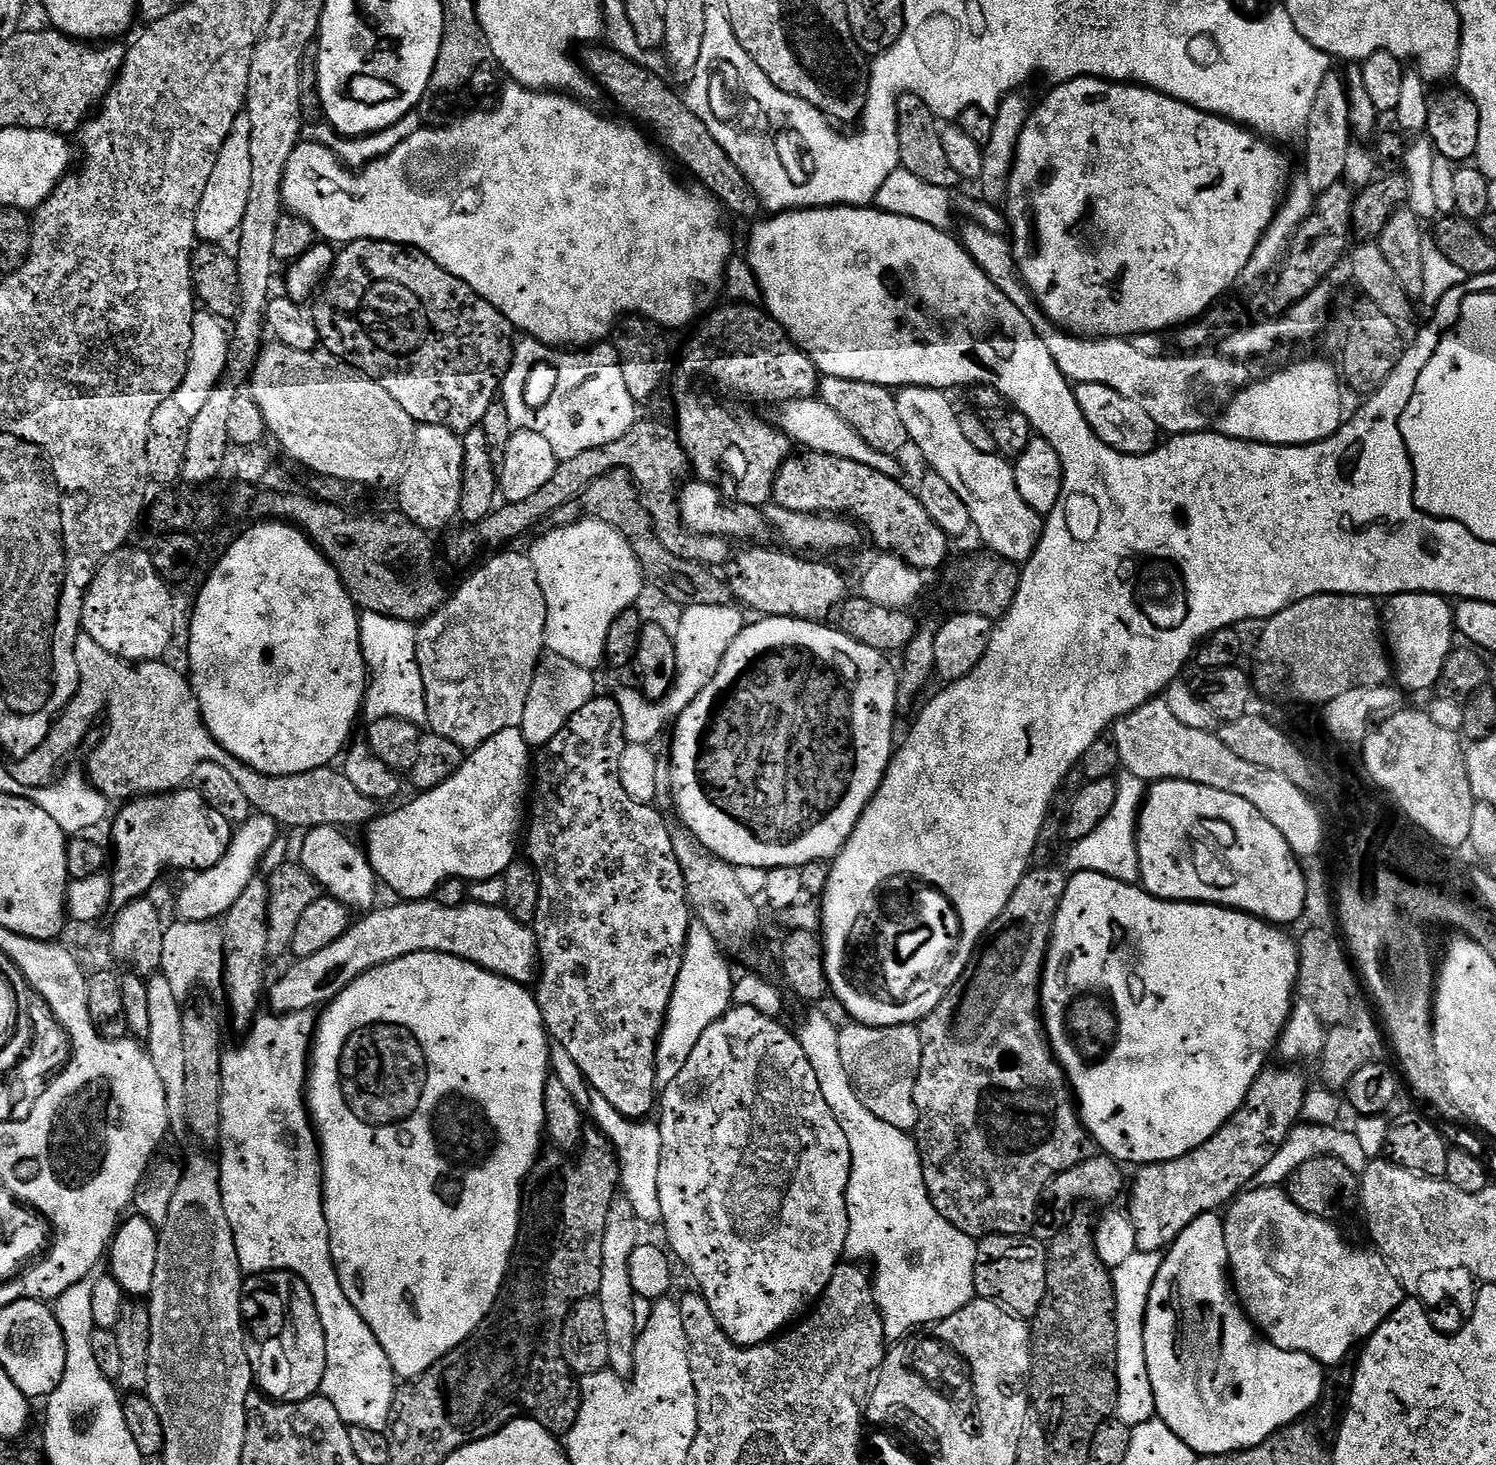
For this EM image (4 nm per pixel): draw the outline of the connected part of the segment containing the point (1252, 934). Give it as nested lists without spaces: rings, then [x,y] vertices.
[[[1077,872],[1069,879],[1066,886],[1066,894],[1060,899],[1060,909],[1054,922],[1052,941],[1048,947],[1048,957],[1044,963],[1044,974],[1040,977],[1040,1015],[1044,1021],[1044,1031],[1048,1033],[1048,1043],[1052,1045],[1052,1053],[1056,1056],[1057,1062],[1064,1067],[1064,1072],[1068,1076],[1068,1083],[1075,1099],[1078,1101],[1080,1119],[1083,1120],[1085,1128],[1088,1129],[1103,1155],[1111,1156],[1113,1160],[1119,1160],[1125,1165],[1136,1164],[1135,1166],[1164,1164],[1167,1160],[1182,1158],[1187,1152],[1192,1152],[1198,1146],[1205,1144],[1243,1106],[1250,1086],[1258,1079],[1260,1073],[1264,1071],[1269,1063],[1268,1055],[1271,1052],[1273,1055],[1282,1030],[1288,1021],[1288,1016],[1292,1013],[1294,989],[1297,987],[1300,978],[1300,949],[1297,941],[1295,939],[1291,940],[1284,932],[1287,931],[1283,927],[1273,926],[1258,916],[1249,916],[1247,912],[1238,912],[1234,908],[1222,908],[1218,904],[1159,900],[1156,896],[1151,896],[1149,892],[1144,891],[1143,887],[1136,884],[1123,884],[1121,880],[1115,880],[1106,874]]]

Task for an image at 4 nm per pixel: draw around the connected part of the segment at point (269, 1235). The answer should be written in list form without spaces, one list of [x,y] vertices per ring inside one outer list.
[[[286,1012],[283,1014],[265,1014],[257,1015],[252,1031],[243,1037],[244,1045],[241,1048],[236,1048],[233,1052],[230,1050],[224,1052],[222,1058],[222,1122],[220,1123],[220,1142],[218,1145],[218,1163],[220,1166],[220,1189],[222,1190],[222,1206],[226,1206],[226,1218],[230,1218],[230,1226],[234,1234],[234,1242],[238,1250],[238,1262],[240,1263],[240,1270],[245,1274],[252,1274],[257,1272],[292,1272],[298,1278],[302,1278],[306,1282],[306,1286],[310,1286],[310,1294],[314,1294],[314,1306],[318,1306],[318,1318],[322,1318],[322,1330],[326,1334],[326,1374],[322,1378],[322,1395],[325,1396],[330,1402],[334,1402],[334,1410],[338,1410],[338,1414],[344,1419],[345,1424],[354,1428],[369,1428],[375,1432],[384,1432],[389,1427],[390,1417],[392,1414],[392,1402],[396,1399],[396,1390],[398,1387],[398,1377],[396,1371],[390,1366],[390,1358],[386,1358],[386,1350],[382,1350],[382,1346],[378,1342],[378,1338],[374,1338],[374,1330],[370,1330],[370,1326],[366,1326],[366,1322],[362,1318],[362,1314],[358,1314],[358,1310],[354,1310],[354,1306],[350,1306],[350,1298],[346,1298],[346,1290],[342,1290],[342,1282],[336,1273],[334,1266],[334,1258],[330,1254],[330,1234],[326,1226],[326,1214],[324,1213],[324,1166],[320,1159],[320,1145],[318,1137],[314,1131],[314,1125],[310,1119],[310,1113],[306,1103],[306,1085],[308,1083],[308,1073],[310,1071],[310,1049],[314,1043],[314,1033],[318,1023],[317,1017],[309,1012]]]

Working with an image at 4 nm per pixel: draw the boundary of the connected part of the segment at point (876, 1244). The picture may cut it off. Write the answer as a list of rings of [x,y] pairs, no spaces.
[[[812,1012],[798,1031],[798,1039],[802,1050],[806,1050],[806,1058],[810,1058],[810,1066],[814,1066],[814,1074],[818,1074],[818,1086],[822,1086],[822,1098],[826,1098],[826,1106],[830,1106],[834,1118],[838,1118],[838,1126],[842,1126],[842,1134],[846,1134],[846,1142],[850,1142],[852,1173],[848,1183],[848,1233],[844,1255],[852,1262],[872,1260],[872,1289],[882,1318],[885,1341],[903,1341],[908,1338],[904,1336],[910,1335],[915,1328],[939,1324],[950,1318],[950,1314],[958,1314],[958,1310],[965,1308],[971,1300],[977,1299],[974,1286],[977,1241],[962,1234],[962,1230],[950,1226],[950,1222],[938,1214],[934,1202],[928,1197],[915,1139],[909,1133],[890,1126],[890,1122],[874,1118],[874,1114],[862,1106],[846,1074],[846,1066],[842,1066],[840,1028],[832,1025],[830,1017]]]

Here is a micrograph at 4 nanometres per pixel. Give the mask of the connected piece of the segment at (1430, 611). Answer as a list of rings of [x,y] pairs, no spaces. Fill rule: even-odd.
[[[1403,592],[1397,596],[1387,597],[1386,606],[1382,608],[1382,629],[1394,661],[1394,676],[1399,687],[1408,692],[1432,692],[1440,681],[1442,666],[1454,647],[1454,608],[1445,597],[1435,596],[1433,592]]]

